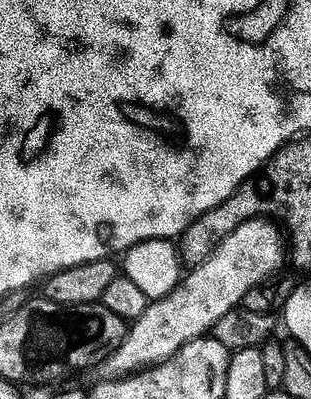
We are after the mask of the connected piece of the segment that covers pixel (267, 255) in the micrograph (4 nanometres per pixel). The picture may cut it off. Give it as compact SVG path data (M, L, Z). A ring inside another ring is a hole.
M259 219L236 227L236 231L212 251L204 264L193 266L182 277L166 298L150 302L144 315L129 326L124 343L107 356L105 376L110 379L129 377L152 365L164 363L188 343L207 336L228 311L241 306L244 295L248 295L252 287L274 276L285 266L282 265L285 261L287 264L288 245L283 230L273 220Z

